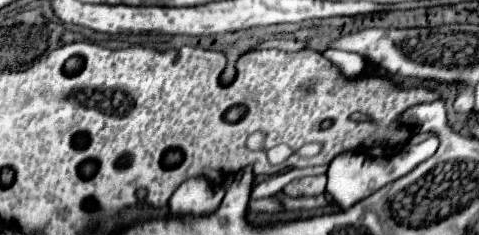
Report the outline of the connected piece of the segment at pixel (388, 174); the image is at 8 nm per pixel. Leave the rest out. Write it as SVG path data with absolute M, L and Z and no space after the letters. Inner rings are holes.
M427 132L413 135L399 154L389 156L389 158L369 158L369 156L363 156L359 152L343 152L337 158L333 158L333 162L327 168L327 192L337 200L337 204L343 210L347 210L349 206L365 200L375 190L409 174L413 168L417 168L421 162L433 156L439 144L436 134Z

